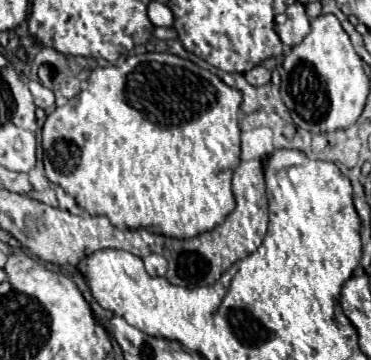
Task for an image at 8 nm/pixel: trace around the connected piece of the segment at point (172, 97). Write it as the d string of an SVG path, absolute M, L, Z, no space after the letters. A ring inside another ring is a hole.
M143 53L143 55L129 55L121 65L111 67L97 67L91 71L87 87L73 99L69 99L63 107L57 107L51 115L47 115L43 123L41 133L41 145L43 145L43 163L45 163L45 175L51 183L59 185L69 193L79 207L83 207L89 215L103 215L107 217L113 227L125 231L125 229L139 229L145 227L149 232L175 239L191 239L205 231L211 231L213 227L221 225L225 217L235 209L235 197L231 193L231 175L235 167L239 165L239 113L241 105L241 93L237 89L231 89L225 85L217 75L213 75L207 69L201 69L199 65L181 59L171 53Z

